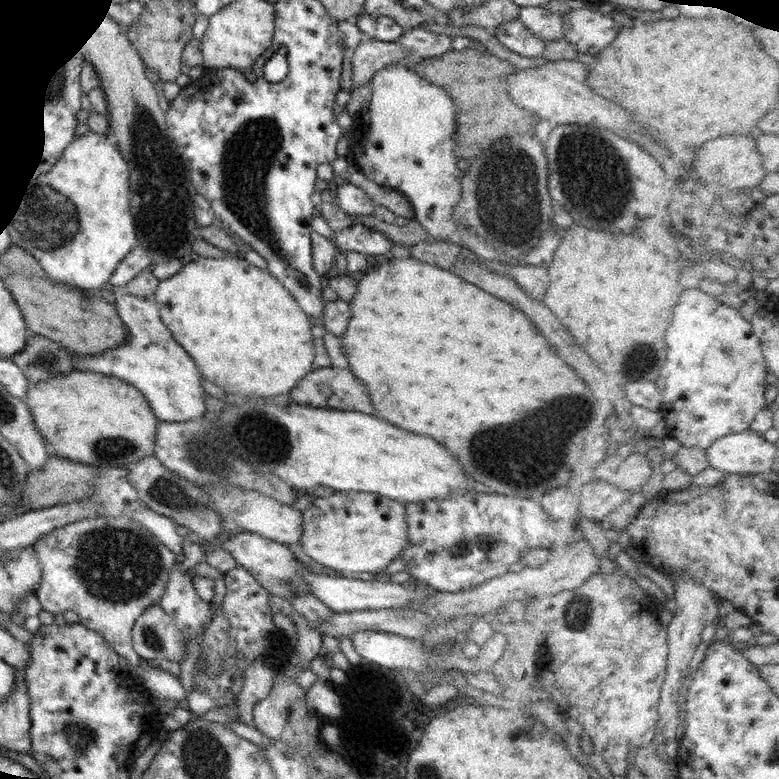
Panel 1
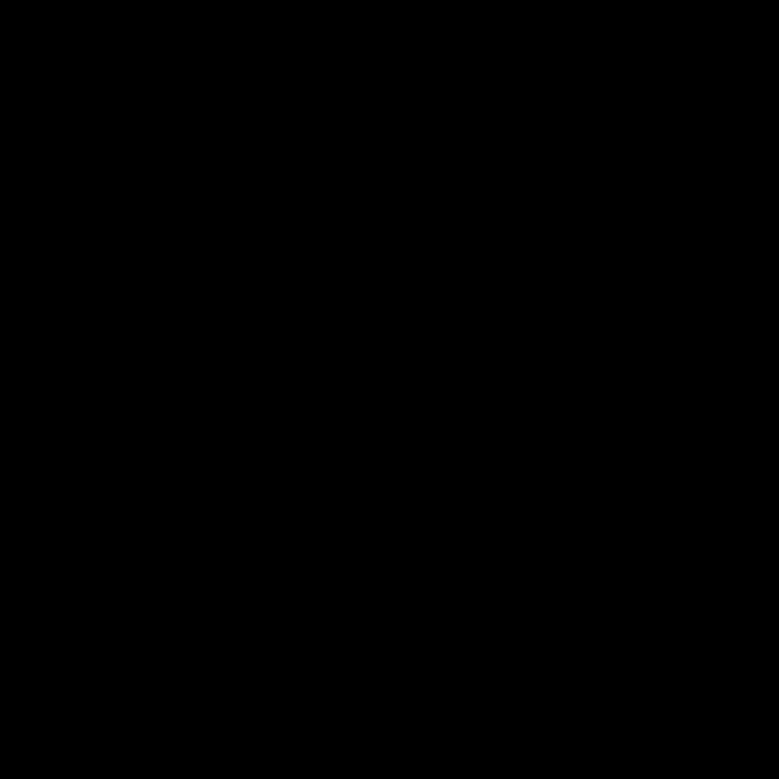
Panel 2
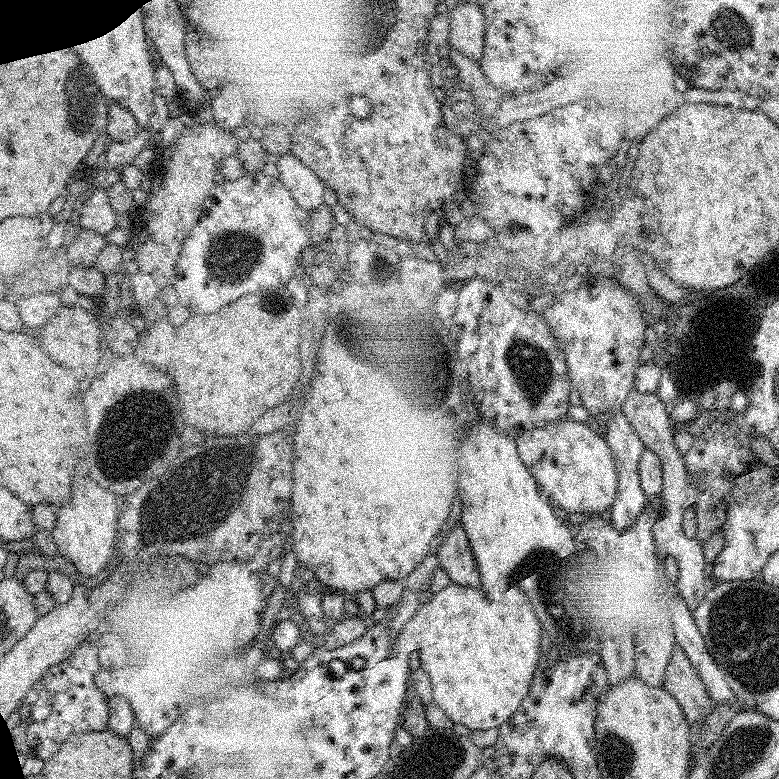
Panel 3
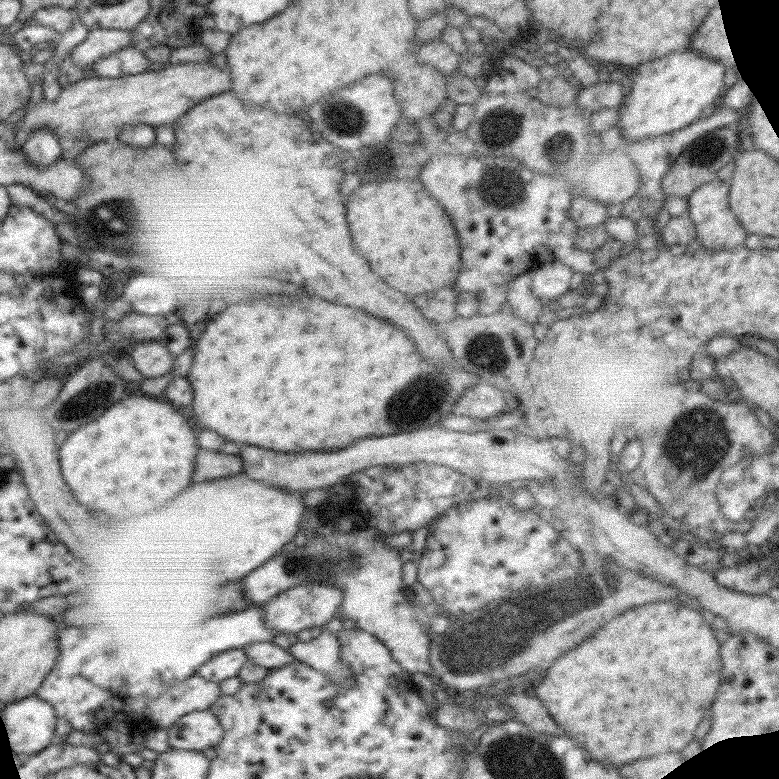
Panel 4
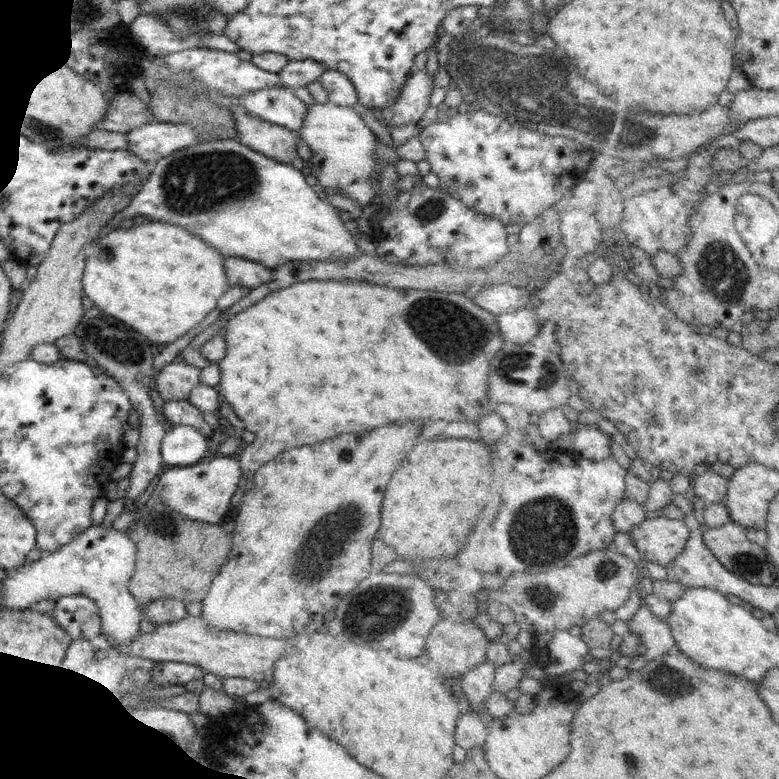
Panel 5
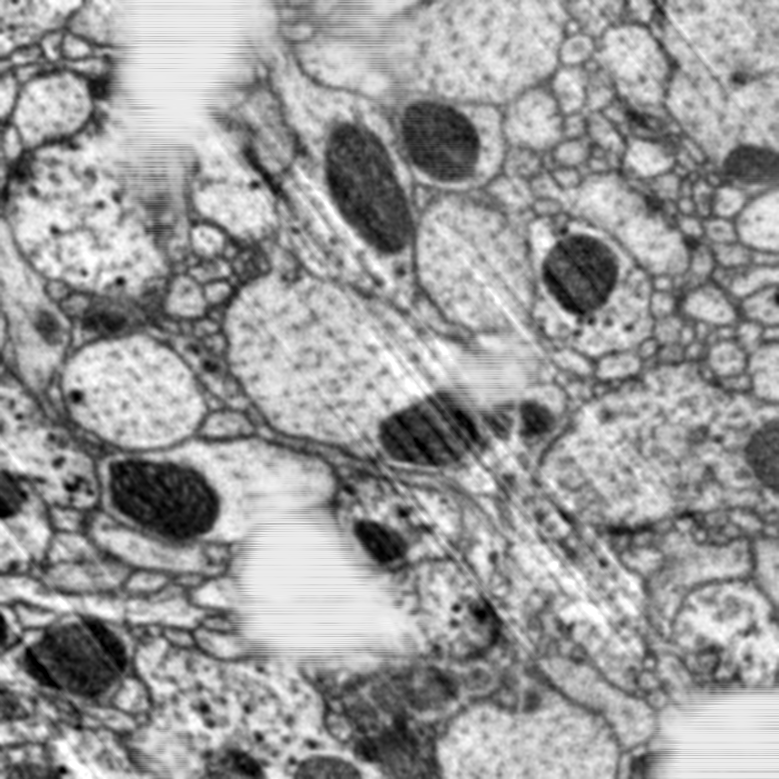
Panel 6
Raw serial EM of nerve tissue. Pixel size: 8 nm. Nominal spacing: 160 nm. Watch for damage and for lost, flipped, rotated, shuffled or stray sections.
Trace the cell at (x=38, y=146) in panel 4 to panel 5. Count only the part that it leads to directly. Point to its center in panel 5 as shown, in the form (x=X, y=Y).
(x=79, y=617)

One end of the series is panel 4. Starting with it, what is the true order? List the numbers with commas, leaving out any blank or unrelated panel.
4, 5, 6, 3, 1

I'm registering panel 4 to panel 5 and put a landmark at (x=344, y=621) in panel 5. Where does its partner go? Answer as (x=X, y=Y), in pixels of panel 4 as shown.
(x=311, y=107)

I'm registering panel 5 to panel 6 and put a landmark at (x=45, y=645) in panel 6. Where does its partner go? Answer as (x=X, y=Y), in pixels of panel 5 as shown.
(x=152, y=15)

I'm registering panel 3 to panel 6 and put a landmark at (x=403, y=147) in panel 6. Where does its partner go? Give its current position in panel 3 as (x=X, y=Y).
(x=151, y=466)

